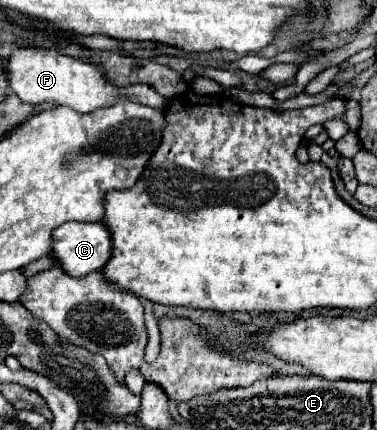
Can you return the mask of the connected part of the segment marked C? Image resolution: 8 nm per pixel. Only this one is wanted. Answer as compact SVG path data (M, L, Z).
M65 222L53 230L53 244L51 244L51 258L67 270L71 276L85 276L89 272L97 272L105 266L107 258L111 256L111 234L107 226L101 222L83 224L83 222Z

